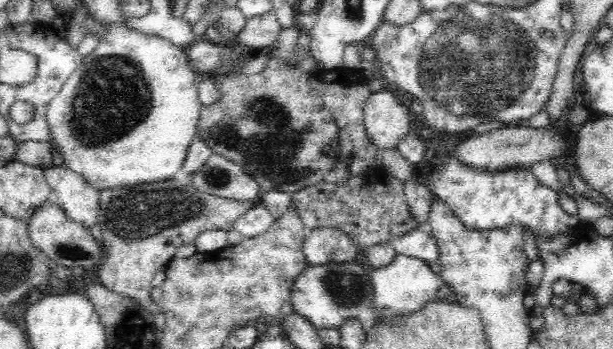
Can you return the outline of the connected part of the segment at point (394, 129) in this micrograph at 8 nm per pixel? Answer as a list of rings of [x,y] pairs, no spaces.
[[[393,88],[371,94],[365,104],[365,130],[371,142],[381,148],[381,152],[397,148],[397,144],[413,132],[411,108],[403,106],[395,96]]]

